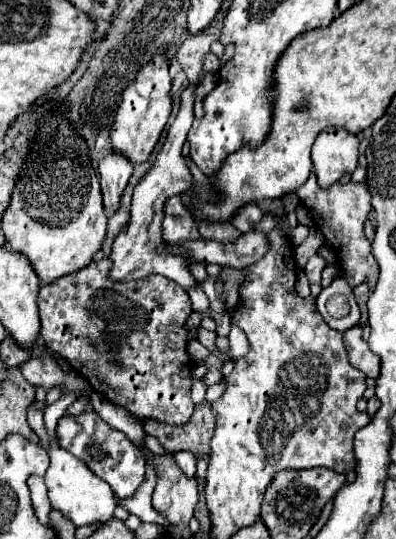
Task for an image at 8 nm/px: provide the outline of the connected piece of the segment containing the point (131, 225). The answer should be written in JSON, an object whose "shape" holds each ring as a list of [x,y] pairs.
{"shape":[[[189,83],[183,91],[181,91],[181,107],[179,113],[173,121],[173,125],[167,131],[167,139],[161,147],[161,151],[157,153],[157,159],[153,163],[153,167],[149,169],[149,173],[143,177],[143,181],[135,187],[133,193],[133,205],[131,205],[131,219],[127,223],[127,227],[117,235],[115,243],[113,243],[113,251],[111,251],[111,259],[113,259],[113,267],[109,271],[113,281],[135,281],[135,279],[143,279],[149,277],[153,273],[159,273],[175,283],[179,283],[181,287],[193,287],[197,285],[197,281],[191,277],[189,269],[187,269],[187,261],[183,257],[175,257],[175,255],[159,255],[159,245],[163,245],[163,237],[161,237],[161,221],[163,221],[163,203],[169,195],[177,195],[177,193],[185,193],[191,187],[191,171],[185,165],[185,159],[181,155],[181,147],[187,139],[187,133],[191,129],[191,123],[195,119],[193,115],[193,103],[195,103],[195,83]]]}

